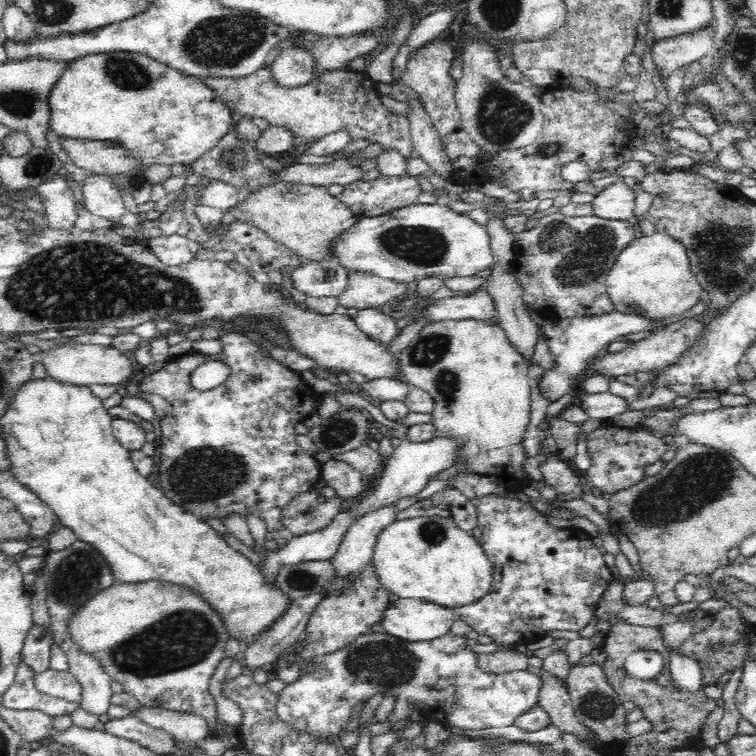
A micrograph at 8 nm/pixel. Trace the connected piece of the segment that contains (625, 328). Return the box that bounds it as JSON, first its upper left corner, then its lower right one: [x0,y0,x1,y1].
[539,309,683,401]

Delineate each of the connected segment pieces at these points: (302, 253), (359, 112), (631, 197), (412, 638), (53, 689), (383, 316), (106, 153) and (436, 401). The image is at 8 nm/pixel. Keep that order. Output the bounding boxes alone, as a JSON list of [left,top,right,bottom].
[[220,184,360,263],[197,64,412,158],[592,180,636,219],[380,598,455,642],[31,668,80,702],[354,310,400,348],[58,137,133,176],[394,319,534,503]]

